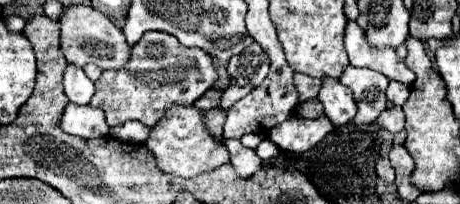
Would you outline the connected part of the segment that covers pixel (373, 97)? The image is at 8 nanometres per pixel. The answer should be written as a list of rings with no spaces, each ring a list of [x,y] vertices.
[[[347,65],[339,81],[349,89],[353,89],[353,97],[357,103],[357,115],[351,121],[353,127],[365,127],[373,123],[377,115],[387,107],[385,89],[389,85],[389,79],[385,75],[371,69]]]

